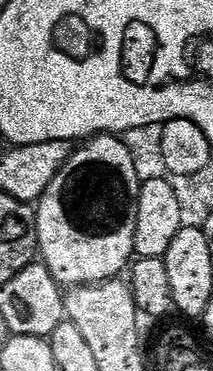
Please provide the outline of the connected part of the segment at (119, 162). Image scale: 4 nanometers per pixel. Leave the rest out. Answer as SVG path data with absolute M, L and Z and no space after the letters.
M100 133L87 141L81 142L73 150L71 157L66 161L66 165L62 165L62 169L54 177L54 181L50 181L50 185L44 191L44 196L38 200L38 206L35 208L39 258L44 266L48 268L49 273L55 277L56 282L61 285L67 285L69 288L78 287L85 283L102 283L106 279L117 278L121 274L120 270L124 266L125 270L133 262L136 249L136 218L138 217L138 197L140 196L141 181L135 171L133 148L128 143L127 145L124 144L120 139L123 138L117 137L112 133Z

